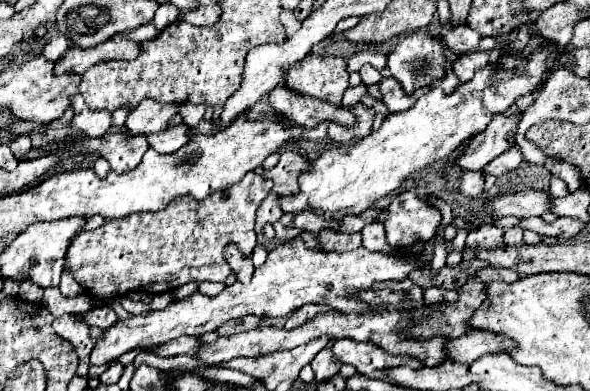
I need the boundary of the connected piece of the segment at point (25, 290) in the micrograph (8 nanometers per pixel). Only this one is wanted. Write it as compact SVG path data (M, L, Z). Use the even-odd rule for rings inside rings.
M22 280L20 282L20 298L26 302L32 302L32 304L40 304L42 302L42 288L38 288L36 284L32 284L28 280Z

